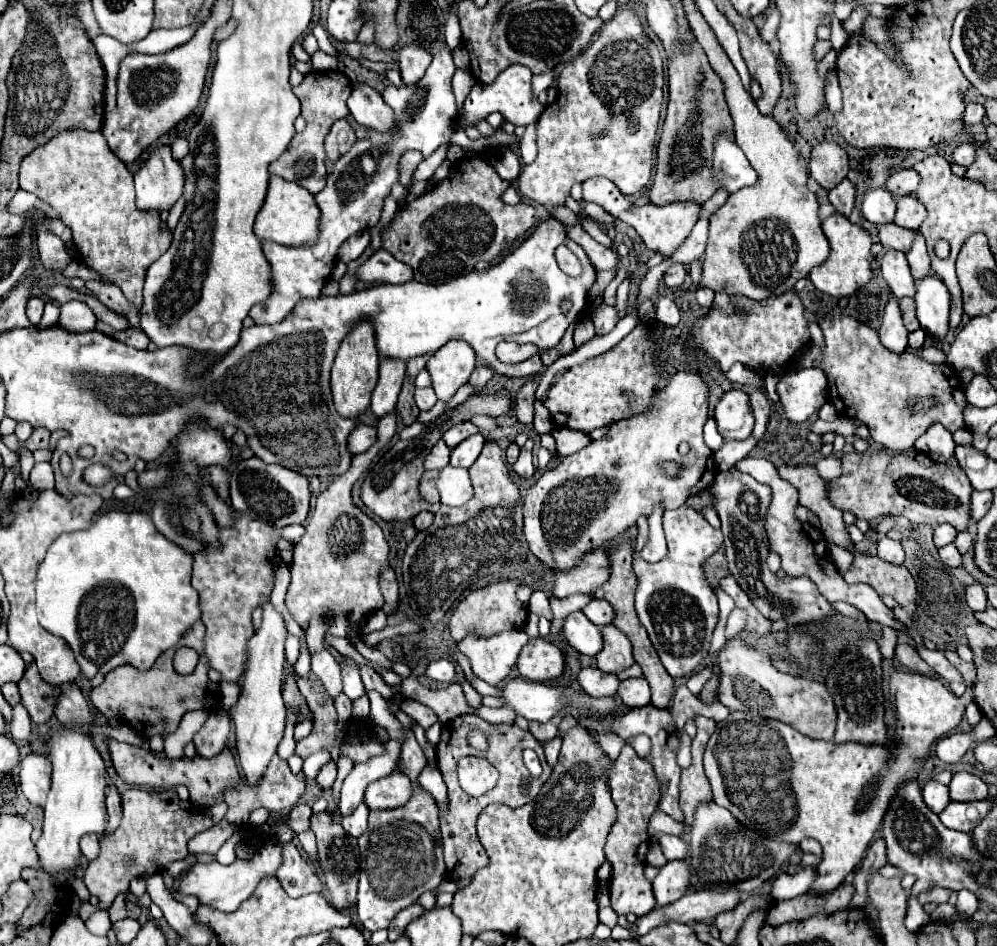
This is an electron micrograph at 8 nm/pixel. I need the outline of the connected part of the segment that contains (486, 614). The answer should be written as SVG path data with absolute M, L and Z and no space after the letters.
M513 579L513 581L491 583L479 591L473 591L465 601L459 603L455 613L451 615L451 621L449 621L451 637L455 641L461 641L467 633L475 633L477 637L491 637L507 629L519 629L519 627L523 629L527 621L527 607L515 597L517 585L519 585L519 579Z

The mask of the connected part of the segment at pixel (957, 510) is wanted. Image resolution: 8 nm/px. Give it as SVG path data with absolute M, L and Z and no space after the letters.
M907 449L901 453L845 453L841 457L841 477L827 483L829 501L841 511L853 511L857 519L877 519L885 515L907 517L915 525L949 523L957 531L971 527L971 493L973 487L963 469L947 469L943 463L933 463L925 453Z

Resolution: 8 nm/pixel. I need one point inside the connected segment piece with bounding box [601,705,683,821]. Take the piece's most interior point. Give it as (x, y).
(657, 723)

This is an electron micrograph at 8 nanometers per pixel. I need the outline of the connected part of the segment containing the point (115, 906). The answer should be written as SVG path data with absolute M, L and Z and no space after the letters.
M120 893L114 900L109 913L110 919L113 923L127 917L127 911L125 906L126 893Z

